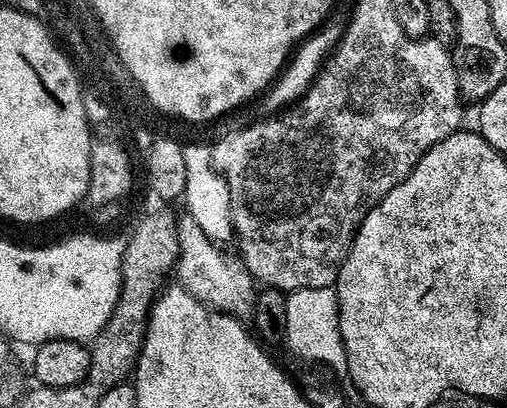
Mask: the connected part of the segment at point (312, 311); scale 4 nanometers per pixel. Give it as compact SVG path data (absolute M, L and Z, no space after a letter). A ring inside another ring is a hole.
M333 286L291 290L287 294L287 328L284 345L297 358L305 362L318 362L335 373L347 371L347 352L339 328L339 304Z

